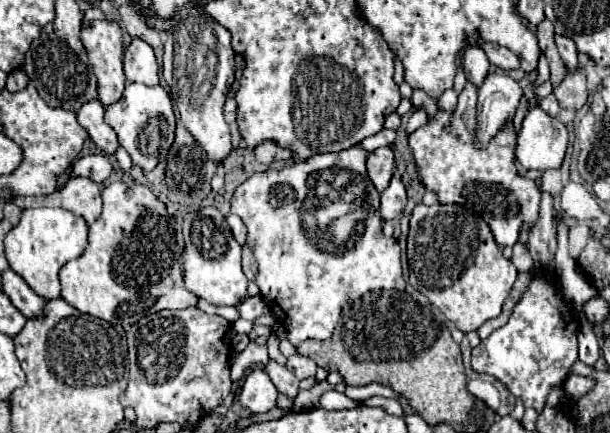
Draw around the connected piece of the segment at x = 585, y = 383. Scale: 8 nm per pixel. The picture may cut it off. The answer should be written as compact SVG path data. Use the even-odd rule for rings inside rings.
M569 376L565 382L564 388L566 395L570 399L578 401L582 396L592 388L594 380L582 376Z

